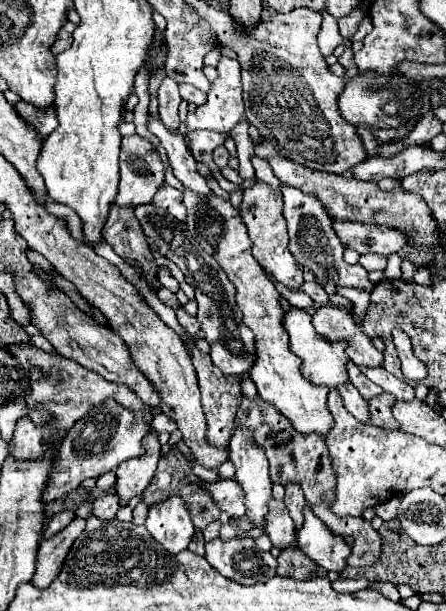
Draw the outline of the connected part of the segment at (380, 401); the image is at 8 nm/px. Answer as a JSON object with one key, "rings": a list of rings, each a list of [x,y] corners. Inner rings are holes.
{"rings":[[[380,394],[372,400],[368,400],[370,404],[370,420],[374,426],[386,428],[386,430],[400,430],[398,422],[392,416],[392,406],[394,406],[394,398],[390,394]]]}

